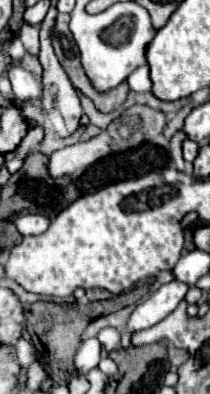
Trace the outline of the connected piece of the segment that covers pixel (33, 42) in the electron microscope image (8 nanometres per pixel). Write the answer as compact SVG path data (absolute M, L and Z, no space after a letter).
M23 25L21 27L21 33L19 33L19 39L23 41L25 49L33 55L39 53L39 33L37 33L37 27L31 27L31 25Z

